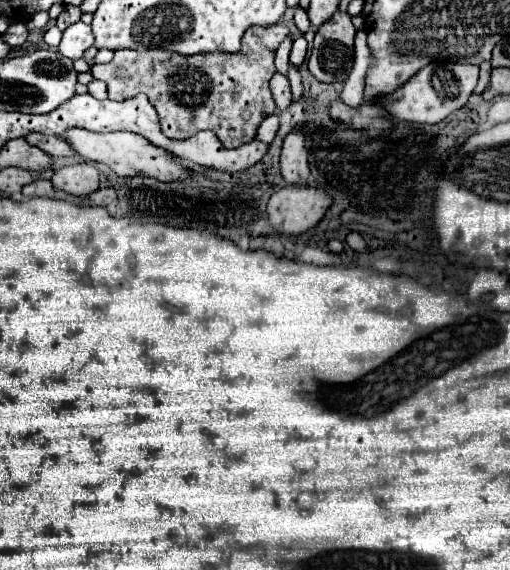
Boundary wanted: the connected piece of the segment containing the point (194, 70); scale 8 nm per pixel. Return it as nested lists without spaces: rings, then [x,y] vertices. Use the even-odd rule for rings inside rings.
[[[273,24],[269,28],[253,26],[245,32],[241,50],[235,54],[213,52],[213,54],[199,53],[185,56],[167,50],[149,50],[143,54],[133,50],[115,50],[115,58],[109,64],[95,64],[91,68],[91,74],[107,84],[111,100],[127,100],[143,92],[149,98],[151,106],[157,110],[161,120],[161,132],[167,138],[183,140],[183,138],[191,138],[201,130],[213,130],[225,148],[237,148],[245,142],[251,142],[259,124],[275,112],[269,80],[275,74],[275,64],[273,64],[275,50],[287,34],[289,30],[283,24]]]

